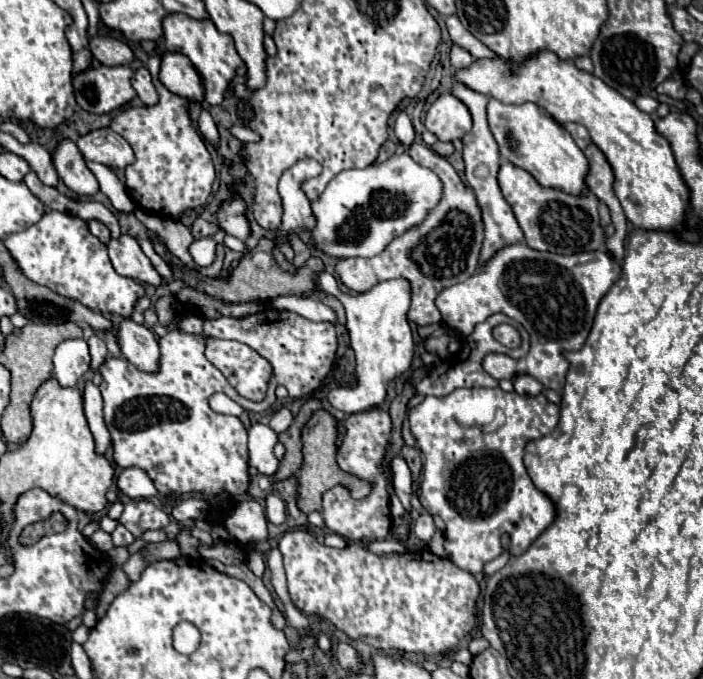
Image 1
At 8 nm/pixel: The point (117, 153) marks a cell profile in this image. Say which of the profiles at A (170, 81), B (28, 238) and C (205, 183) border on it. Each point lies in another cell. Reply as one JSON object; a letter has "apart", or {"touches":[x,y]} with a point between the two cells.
{"A":"apart","B":"apart","C":{"touches":[126,142]}}

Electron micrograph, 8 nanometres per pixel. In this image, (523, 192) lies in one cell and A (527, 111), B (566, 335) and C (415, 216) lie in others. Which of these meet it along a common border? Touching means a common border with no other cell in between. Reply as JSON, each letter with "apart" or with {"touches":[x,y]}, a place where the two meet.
{"A":{"touches":[539,182]},"B":{"touches":[558,253]},"C":"apart"}

